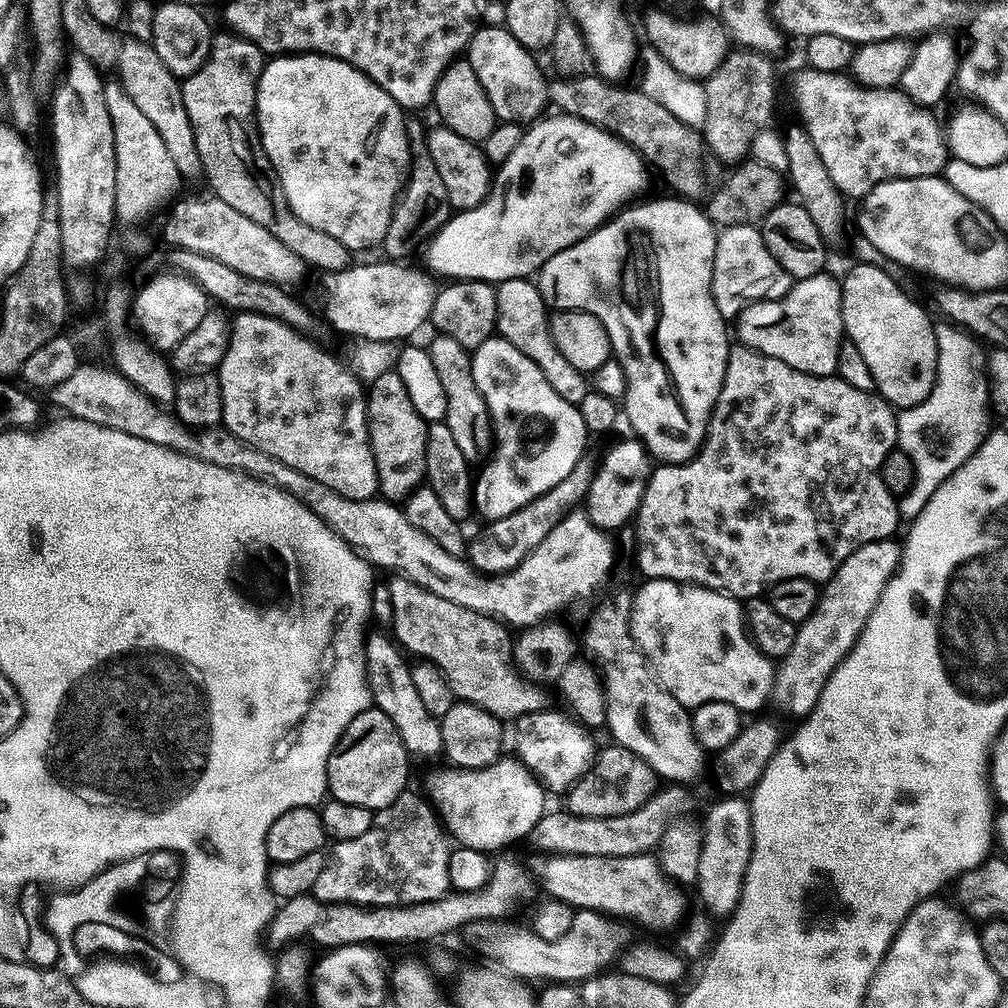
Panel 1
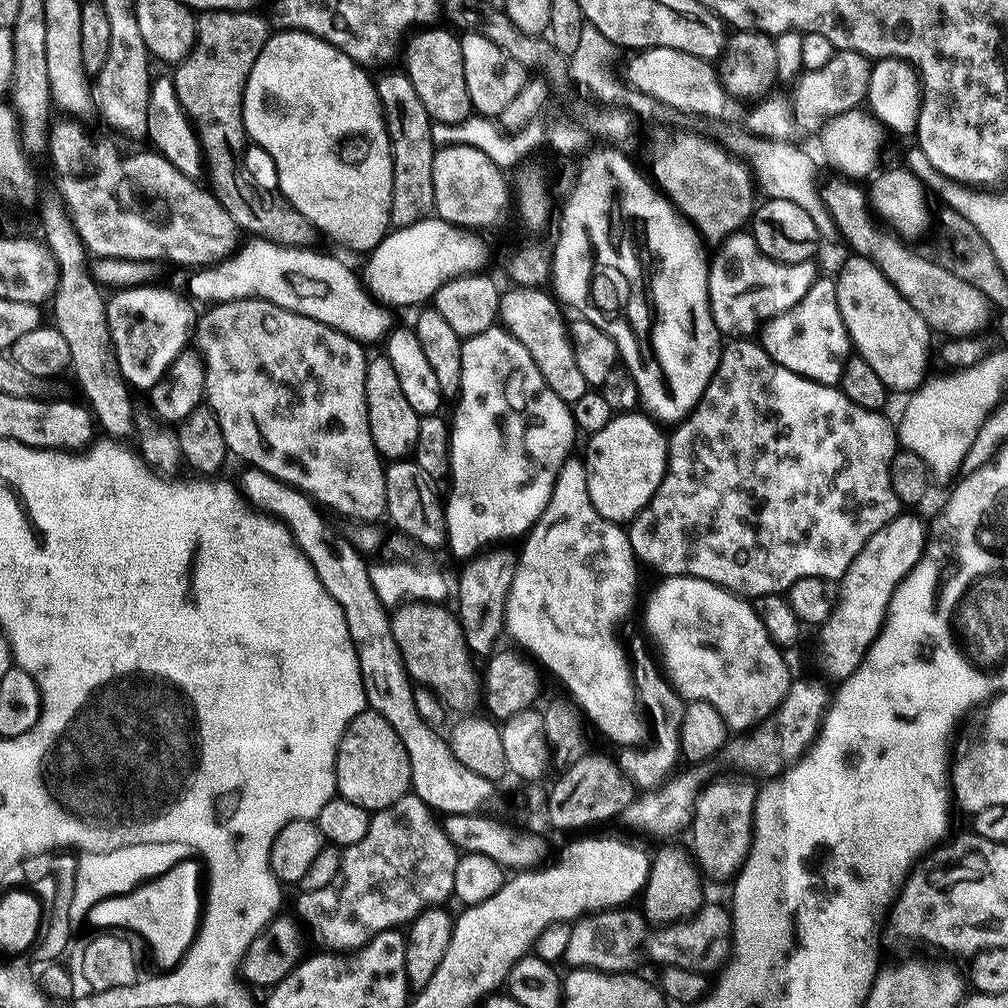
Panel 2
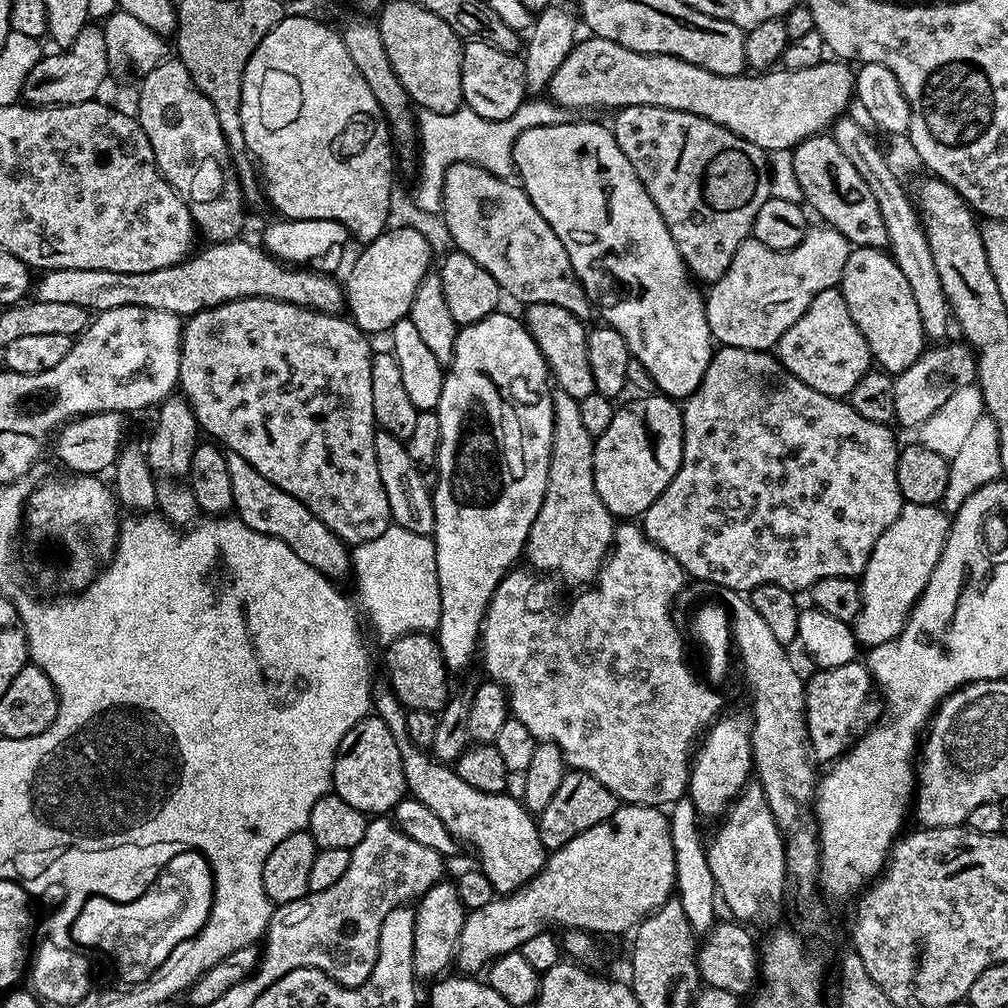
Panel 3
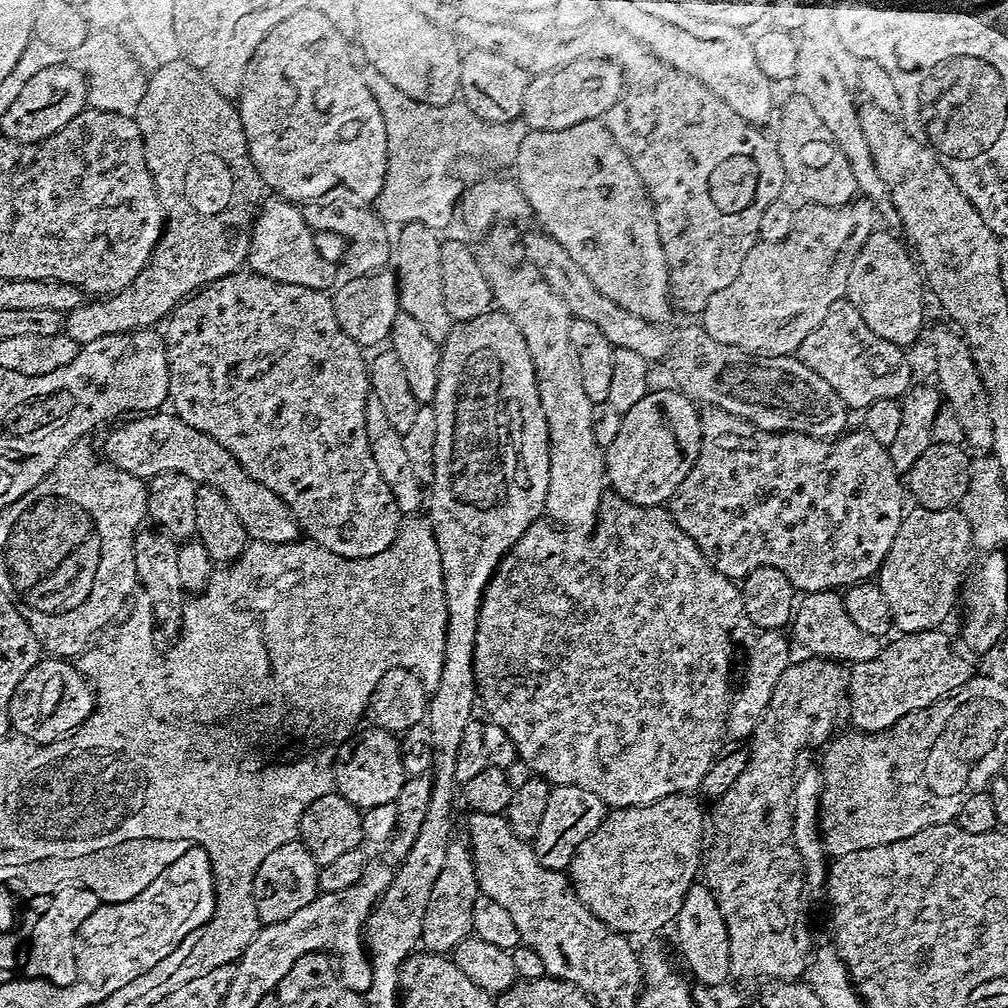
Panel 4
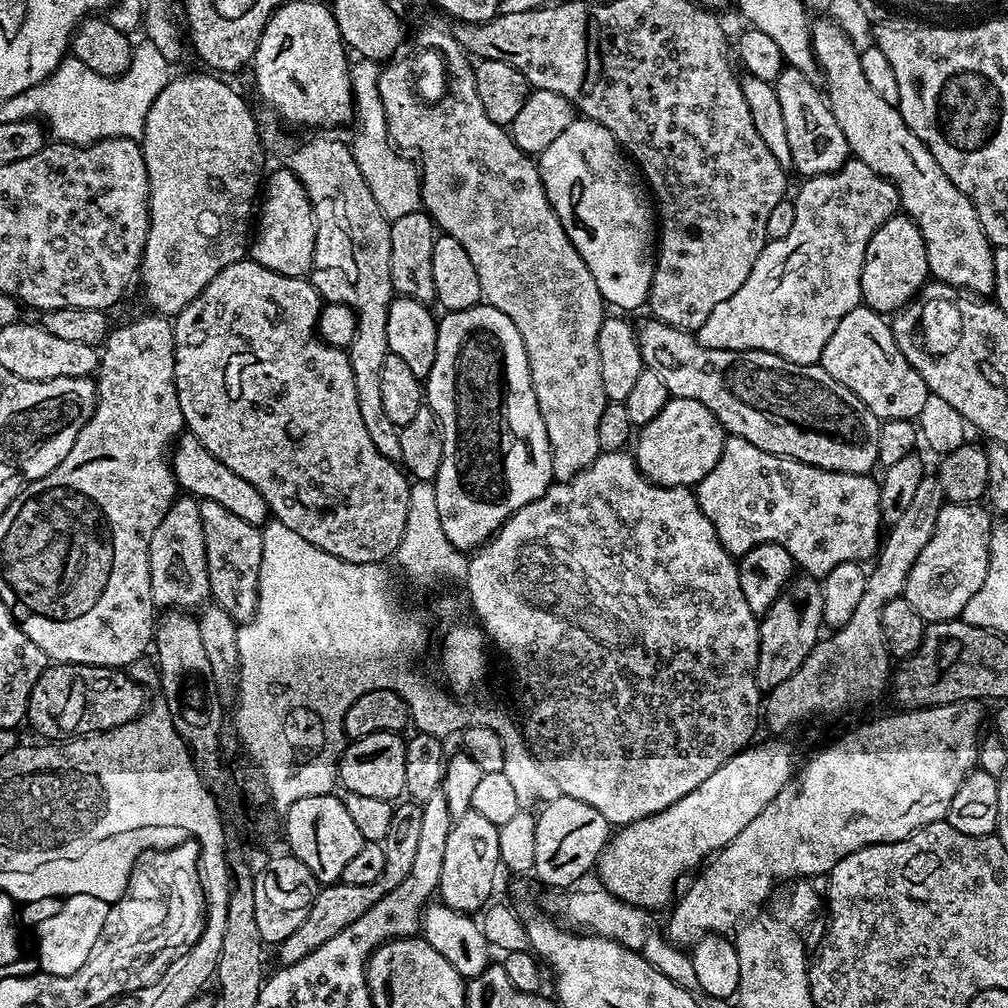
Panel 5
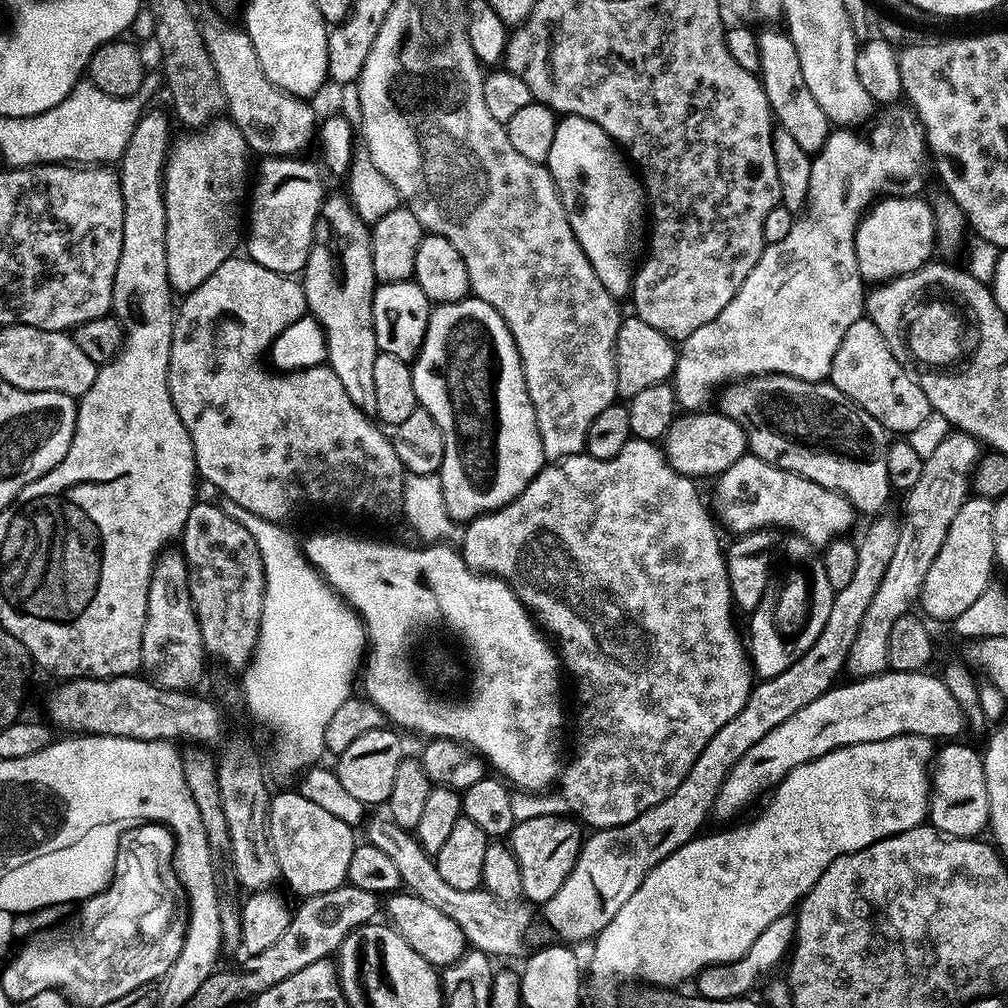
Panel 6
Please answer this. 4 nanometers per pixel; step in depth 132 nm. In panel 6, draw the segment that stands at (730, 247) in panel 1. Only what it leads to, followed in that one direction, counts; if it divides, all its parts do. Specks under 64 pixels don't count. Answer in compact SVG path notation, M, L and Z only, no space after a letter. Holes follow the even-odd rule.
M888 106L881 111L884 113L880 116L880 128L873 130L872 137L859 136L856 133L859 131L848 126L829 131L820 151L812 156L808 200L802 215L793 219L790 234L786 234L782 242L767 245L754 270L746 274L746 282L738 286L738 294L726 302L726 310L722 310L718 318L706 322L706 326L698 326L698 330L679 345L674 387L676 403L681 409L707 409L721 386L750 376L777 372L806 381L827 381L831 377L834 354L838 354L846 330L866 312L866 282L860 276L858 254L854 250L858 222L874 201L885 194L920 196L928 180L928 168L930 172L924 127L911 107L898 107Z

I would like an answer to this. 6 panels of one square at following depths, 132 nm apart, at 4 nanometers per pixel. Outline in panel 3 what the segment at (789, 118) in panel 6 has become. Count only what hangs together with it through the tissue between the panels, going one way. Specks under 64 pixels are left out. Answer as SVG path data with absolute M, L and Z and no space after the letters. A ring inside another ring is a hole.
M828 134L811 136L791 149L791 153L794 174L798 174L798 186L802 186L807 207L812 207L824 219L821 221L827 227L838 230L849 245L887 249L886 222L882 222L878 201L874 199L870 186L866 186L862 174L854 170L854 162L850 162L850 158L838 150L838 142L834 142Z

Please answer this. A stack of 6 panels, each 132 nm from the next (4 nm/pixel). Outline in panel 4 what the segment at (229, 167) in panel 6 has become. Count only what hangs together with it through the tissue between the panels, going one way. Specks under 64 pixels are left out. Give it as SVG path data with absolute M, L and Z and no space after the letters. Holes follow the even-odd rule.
M181 58L174 62L166 62L159 65L149 75L148 85L150 86L150 100L154 100L154 92L156 102L138 102L138 106L160 106L160 110L164 110L162 106L172 106L172 104L180 104L182 100L194 96L192 90L196 90L196 102L198 102L198 118L196 120L135 120L138 130L142 130L142 142L146 150L146 166L150 170L150 174L156 183L156 189L160 195L161 202L164 203L166 213L166 223L164 232L160 235L160 241L156 244L156 249L152 252L151 258L146 262L146 266L138 274L138 278L134 278L134 282L130 282L130 286L126 286L120 292L113 292L110 296L103 298L92 298L87 302L80 304L77 308L67 313L64 321L64 332L70 338L74 338L76 344L89 344L98 338L106 338L106 334L120 334L122 332L133 332L139 328L156 328L160 323L167 321L168 317L175 312L177 306L189 296L200 291L201 288L212 284L215 280L221 280L223 276L230 275L231 272L239 272L245 267L248 251L250 250L250 238L252 237L252 225L256 219L256 214L264 203L266 197L266 185L263 178L258 174L258 170L254 166L254 162L250 156L248 143L246 142L246 130L242 126L242 118L240 117L240 109L233 101L227 100L218 92L202 76L198 70L194 70L194 66L190 66L188 61ZM200 154L216 154L224 164L228 162L230 172L226 172L226 168L222 168L222 176L224 180L232 178L232 184L224 182L228 188L232 186L232 194L226 194L222 198L226 198L226 215L214 214L216 208L208 210L204 216L204 184L212 184L214 186L214 172L204 172L200 170L196 172L188 172L190 168L188 162L194 156Z

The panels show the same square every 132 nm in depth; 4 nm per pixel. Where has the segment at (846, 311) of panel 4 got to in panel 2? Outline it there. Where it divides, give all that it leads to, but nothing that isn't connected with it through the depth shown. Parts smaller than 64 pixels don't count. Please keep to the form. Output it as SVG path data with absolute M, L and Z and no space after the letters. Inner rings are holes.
M817 278L797 304L765 320L758 332L758 343L764 347L766 354L770 354L770 358L774 358L774 362L786 366L786 370L794 370L794 374L805 376L819 384L839 385L844 364L850 355L850 341L842 322L842 314L838 310L835 279Z

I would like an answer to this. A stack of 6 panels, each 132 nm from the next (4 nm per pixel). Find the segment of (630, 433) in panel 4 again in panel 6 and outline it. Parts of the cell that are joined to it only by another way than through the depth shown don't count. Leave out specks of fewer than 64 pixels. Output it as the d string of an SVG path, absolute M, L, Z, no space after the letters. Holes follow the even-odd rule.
M692 410L687 414L677 415L676 421L664 435L662 451L668 465L684 476L715 478L730 466L734 466L738 458L746 455L749 446L742 426L738 426L734 418L724 415L719 410Z

